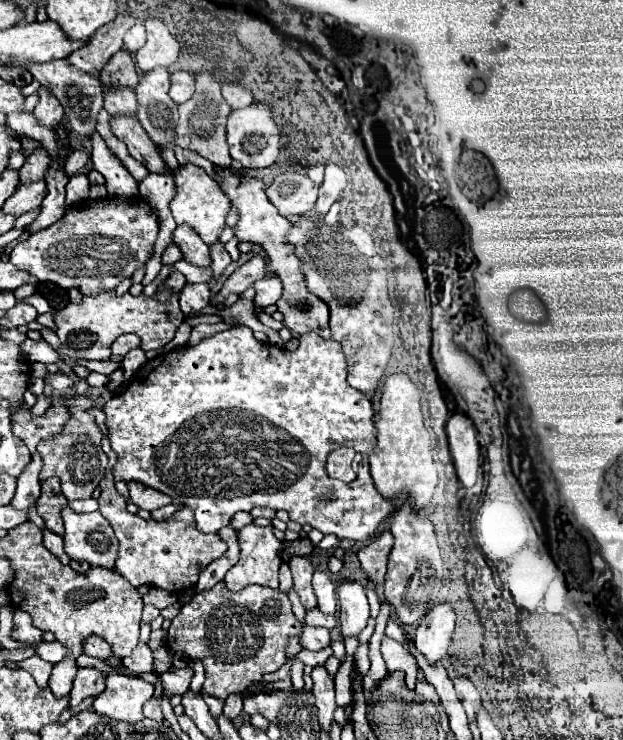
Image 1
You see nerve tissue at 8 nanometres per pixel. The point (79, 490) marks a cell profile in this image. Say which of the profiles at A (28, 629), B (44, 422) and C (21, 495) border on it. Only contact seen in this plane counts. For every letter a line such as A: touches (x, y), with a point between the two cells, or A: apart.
A: apart
B: touches (59, 431)
C: touches (42, 464)

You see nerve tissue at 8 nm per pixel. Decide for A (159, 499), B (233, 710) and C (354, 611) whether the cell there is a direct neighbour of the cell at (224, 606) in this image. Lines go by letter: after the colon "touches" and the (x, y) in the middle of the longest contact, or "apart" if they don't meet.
A: apart
B: touches (233, 693)
C: apart

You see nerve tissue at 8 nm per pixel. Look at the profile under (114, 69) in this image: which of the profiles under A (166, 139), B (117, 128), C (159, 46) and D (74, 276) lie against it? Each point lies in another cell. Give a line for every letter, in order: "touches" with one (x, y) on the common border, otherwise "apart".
A: touches (137, 81)
B: apart
C: touches (136, 64)
D: apart

